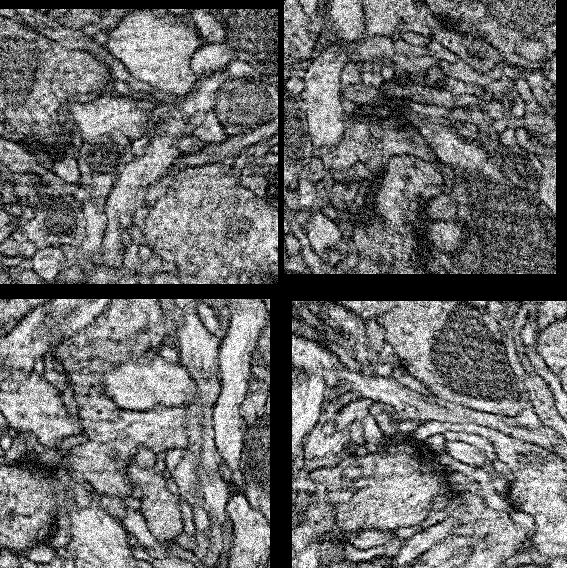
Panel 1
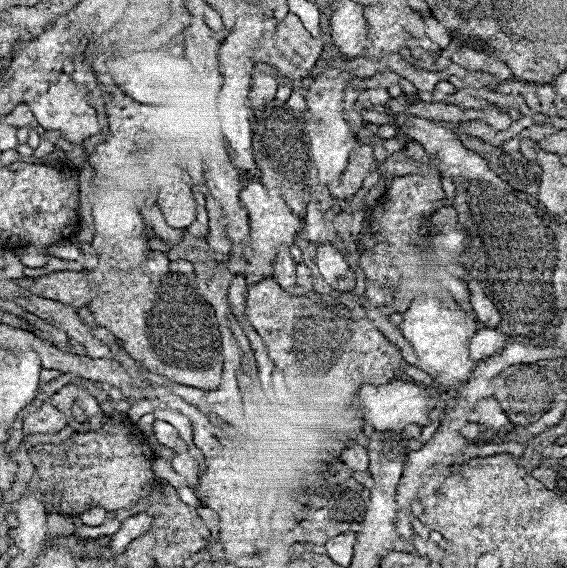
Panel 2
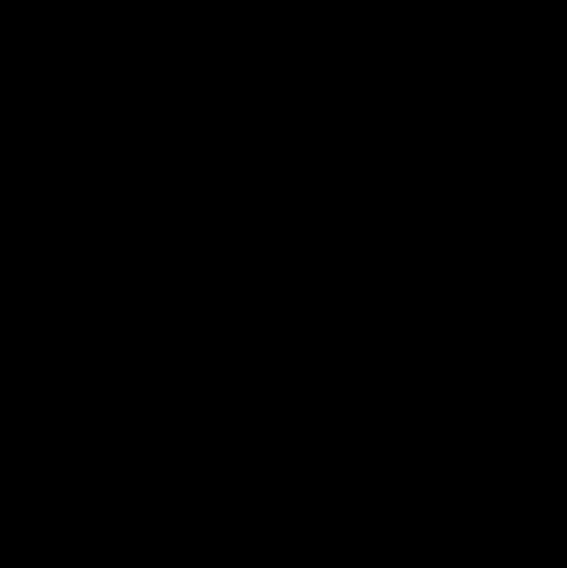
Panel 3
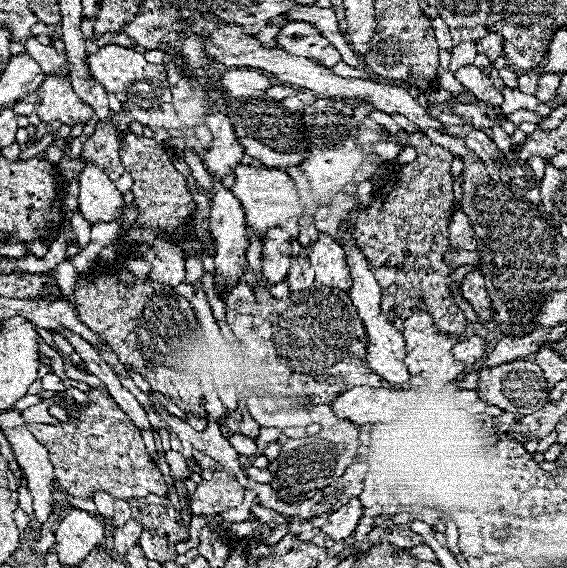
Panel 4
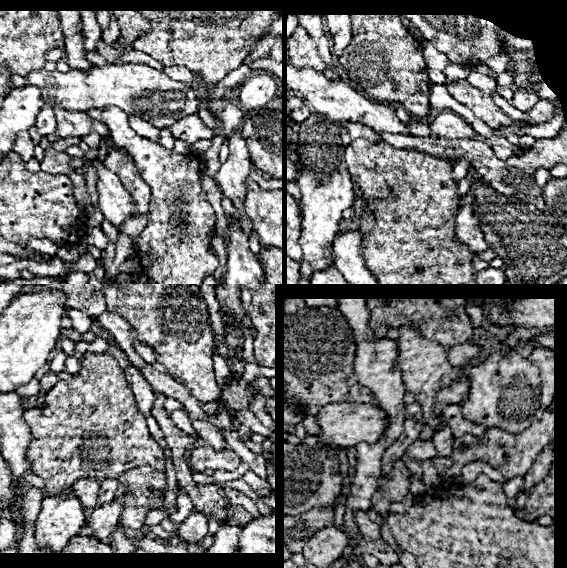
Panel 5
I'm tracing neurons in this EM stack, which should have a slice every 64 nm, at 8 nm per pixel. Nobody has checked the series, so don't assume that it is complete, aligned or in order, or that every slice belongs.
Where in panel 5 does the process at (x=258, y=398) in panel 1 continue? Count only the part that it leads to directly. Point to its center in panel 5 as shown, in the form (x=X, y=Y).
(x=256, y=92)

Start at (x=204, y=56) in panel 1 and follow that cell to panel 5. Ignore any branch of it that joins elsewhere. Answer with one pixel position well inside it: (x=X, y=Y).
(x=460, y=355)

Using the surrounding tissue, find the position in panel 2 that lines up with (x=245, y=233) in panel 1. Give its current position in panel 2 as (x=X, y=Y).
(x=536, y=522)

